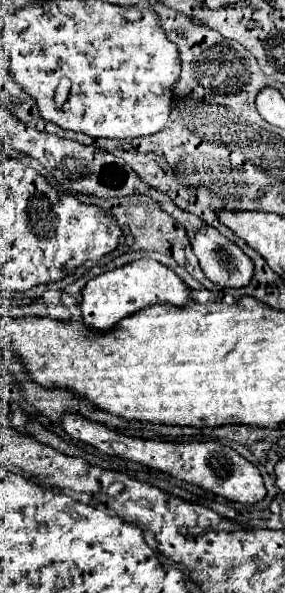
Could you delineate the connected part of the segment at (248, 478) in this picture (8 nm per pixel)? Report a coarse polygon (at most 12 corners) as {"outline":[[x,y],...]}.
{"outline":[[78,413],[64,431],[134,461],[254,505],[260,471],[218,441],[170,443],[120,435]]}

